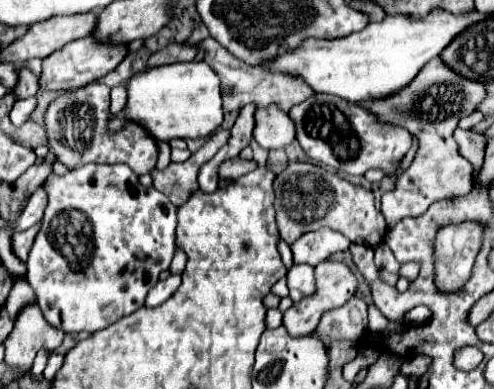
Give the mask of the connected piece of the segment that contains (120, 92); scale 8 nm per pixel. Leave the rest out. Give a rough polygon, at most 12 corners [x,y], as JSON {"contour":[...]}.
{"contour":[[114,86],[110,96],[112,114],[124,112],[128,92],[124,86]]}

